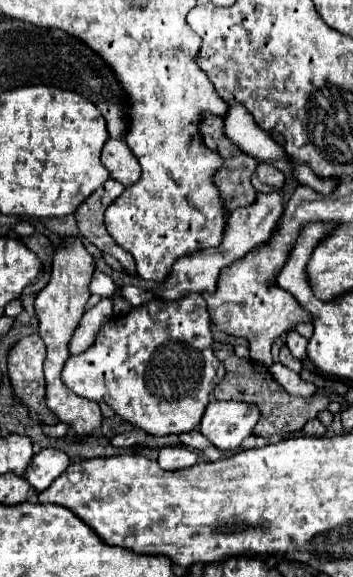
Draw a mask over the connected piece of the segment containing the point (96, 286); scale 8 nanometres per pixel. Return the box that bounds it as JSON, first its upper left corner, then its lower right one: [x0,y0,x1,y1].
[90,268,116,298]

